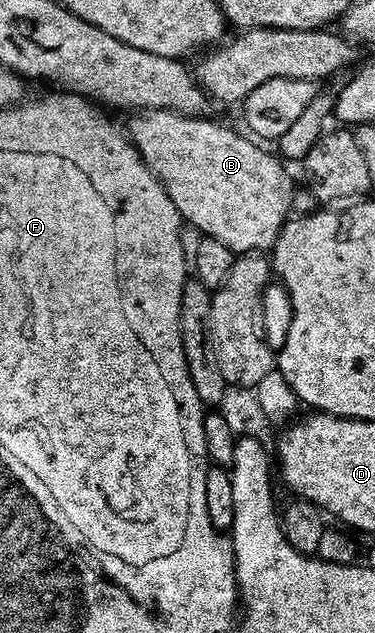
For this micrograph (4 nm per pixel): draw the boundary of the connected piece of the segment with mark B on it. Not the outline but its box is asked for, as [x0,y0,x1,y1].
[129,111,296,254]

